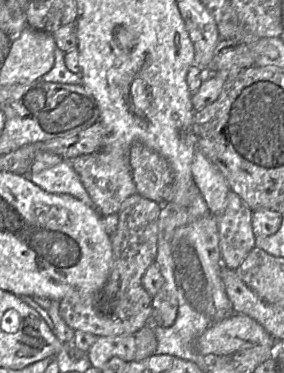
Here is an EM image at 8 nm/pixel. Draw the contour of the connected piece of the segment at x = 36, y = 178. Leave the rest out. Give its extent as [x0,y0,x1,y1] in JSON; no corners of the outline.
[28,152,94,207]

